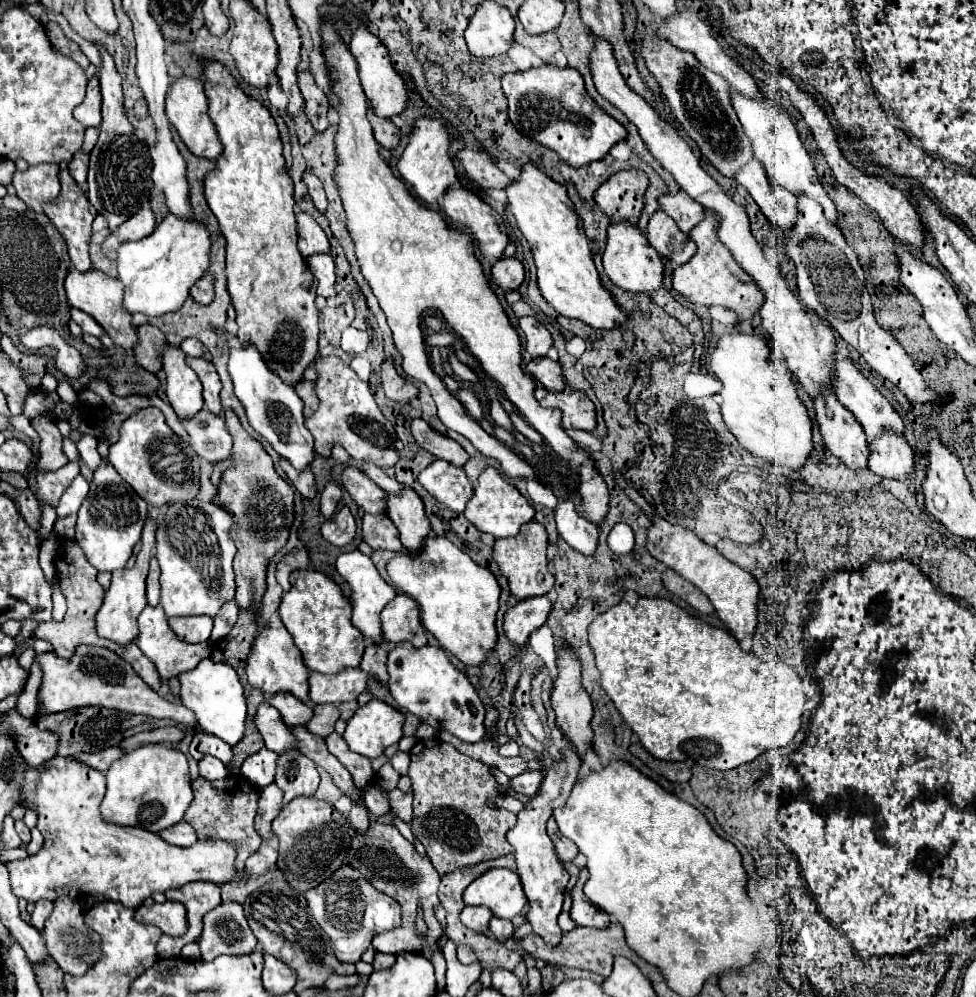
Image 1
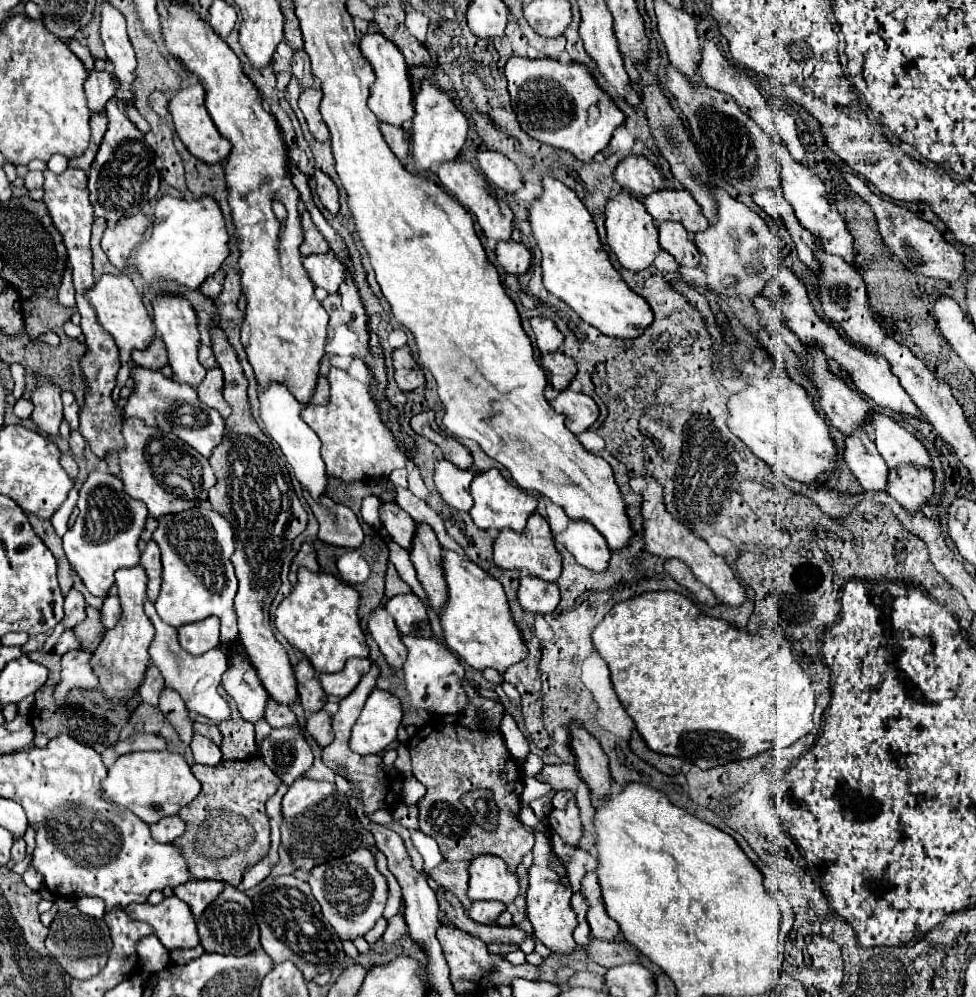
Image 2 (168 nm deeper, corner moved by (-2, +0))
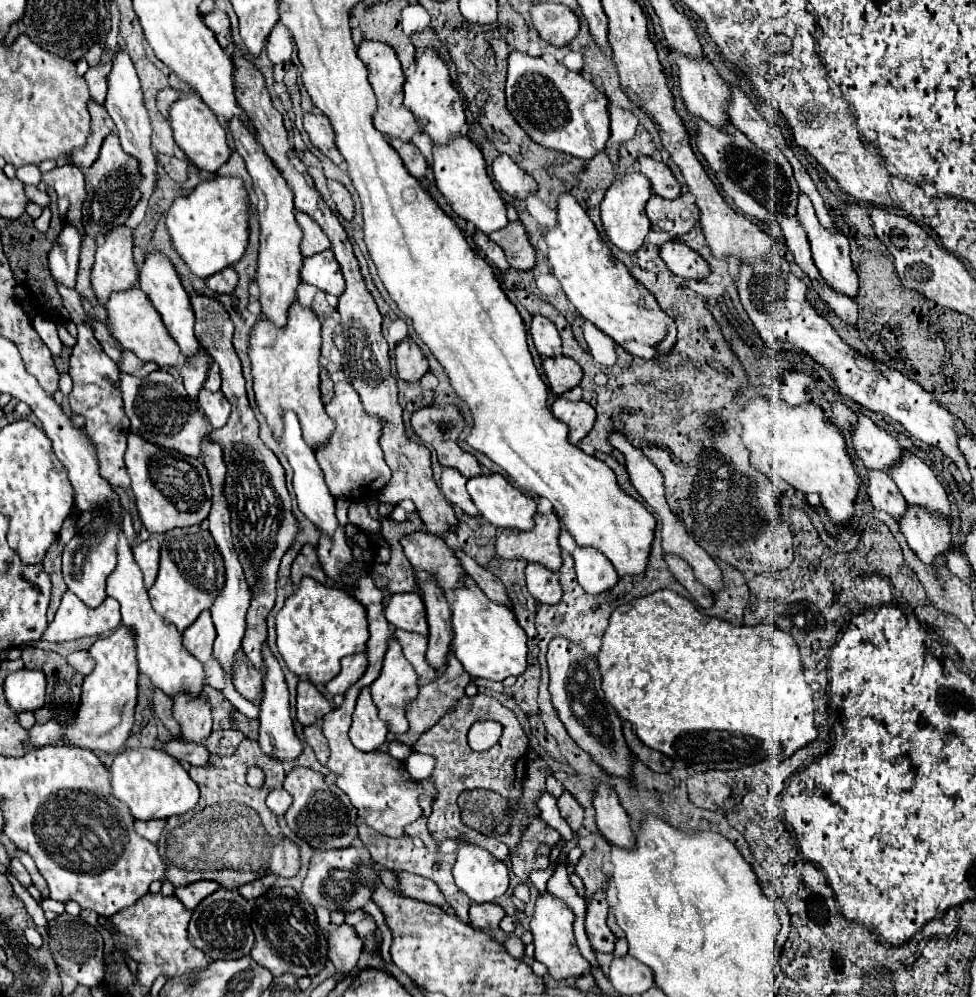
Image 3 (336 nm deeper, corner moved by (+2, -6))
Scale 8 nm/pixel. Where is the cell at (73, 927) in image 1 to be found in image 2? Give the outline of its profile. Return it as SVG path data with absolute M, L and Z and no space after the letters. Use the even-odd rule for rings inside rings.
M78 908L60 910L52 920L50 932L46 936L46 948L50 950L50 954L60 962L60 966L72 978L78 978L78 980L88 980L106 966L110 946L112 946L110 930L104 924L104 920L84 916Z

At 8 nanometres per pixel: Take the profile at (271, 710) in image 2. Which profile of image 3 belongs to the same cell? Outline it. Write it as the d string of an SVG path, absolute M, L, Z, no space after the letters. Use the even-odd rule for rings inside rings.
M242 648L234 656L234 686L250 702L254 702L254 704L260 702L260 698L262 698L262 672L258 672L258 668L254 668L250 664L250 660L246 660L246 654L242 652Z

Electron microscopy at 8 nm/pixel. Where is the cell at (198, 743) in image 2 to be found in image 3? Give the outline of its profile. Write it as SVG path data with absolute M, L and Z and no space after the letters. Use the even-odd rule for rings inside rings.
M174 696L174 718L182 726L182 736L186 742L206 744L212 730L210 704L202 696Z

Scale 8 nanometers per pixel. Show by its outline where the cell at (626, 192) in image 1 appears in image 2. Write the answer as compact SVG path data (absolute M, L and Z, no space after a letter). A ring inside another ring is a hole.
M626 156L614 172L614 182L634 198L662 190L662 172L644 156Z

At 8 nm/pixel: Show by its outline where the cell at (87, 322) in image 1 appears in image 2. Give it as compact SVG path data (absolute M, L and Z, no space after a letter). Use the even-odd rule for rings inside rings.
M70 270L64 272L64 278L62 278L62 286L58 290L58 302L62 306L68 306L68 308L74 308L76 306L76 290L72 286L72 276L70 276Z

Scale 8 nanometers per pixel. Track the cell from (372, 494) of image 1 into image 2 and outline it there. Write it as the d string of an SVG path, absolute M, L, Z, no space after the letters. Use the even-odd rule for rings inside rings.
M382 502L378 508L378 514L380 514L380 522L388 530L390 538L398 546L408 550L412 546L414 520L396 502Z

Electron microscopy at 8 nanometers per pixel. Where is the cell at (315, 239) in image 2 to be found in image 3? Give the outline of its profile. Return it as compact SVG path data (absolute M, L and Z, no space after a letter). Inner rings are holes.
M296 212L296 220L302 226L304 238L302 238L302 254L304 256L314 256L322 250L330 248L330 240L318 226L318 222L312 216L306 216L304 212Z

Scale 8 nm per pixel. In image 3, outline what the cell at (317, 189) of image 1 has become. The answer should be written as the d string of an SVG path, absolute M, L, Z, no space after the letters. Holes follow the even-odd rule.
M328 180L328 190L332 194L332 200L334 200L340 216L346 220L352 220L354 218L354 200L352 200L350 192L336 180Z

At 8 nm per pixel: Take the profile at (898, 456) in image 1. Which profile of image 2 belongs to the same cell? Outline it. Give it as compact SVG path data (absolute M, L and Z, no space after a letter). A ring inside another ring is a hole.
M902 466L902 470L890 470L886 492L908 512L920 510L920 504L932 496L932 490L934 474L924 466Z

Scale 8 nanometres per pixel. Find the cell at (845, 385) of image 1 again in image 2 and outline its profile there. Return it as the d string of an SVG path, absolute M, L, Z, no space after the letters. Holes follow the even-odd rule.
M872 410L868 414L868 424L872 428L876 448L890 468L898 468L902 464L920 464L932 468L930 456L922 442L896 420Z

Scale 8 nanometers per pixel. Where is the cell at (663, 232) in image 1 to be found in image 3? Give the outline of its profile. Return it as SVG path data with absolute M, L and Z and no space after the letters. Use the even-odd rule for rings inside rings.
M680 240L664 242L660 246L660 256L666 262L666 266L682 278L704 280L710 274L710 264Z

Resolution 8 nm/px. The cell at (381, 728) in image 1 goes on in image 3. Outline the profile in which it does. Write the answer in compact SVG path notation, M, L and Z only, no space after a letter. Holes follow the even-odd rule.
M362 688L352 714L352 728L350 728L352 744L362 752L370 752L380 748L380 744L384 744L386 734L388 726L378 718L378 710L370 698L370 688Z

